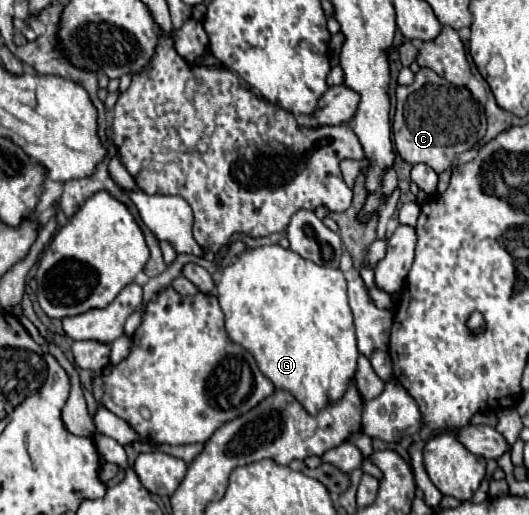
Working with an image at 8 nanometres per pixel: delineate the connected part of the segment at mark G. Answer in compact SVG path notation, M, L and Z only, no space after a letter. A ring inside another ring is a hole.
M264 245L254 251L242 251L232 265L222 271L216 285L220 309L226 317L226 331L232 341L242 345L260 365L260 371L278 389L288 389L308 413L318 413L328 401L338 401L356 371L354 317L348 305L346 279L340 269L320 267L298 253L280 245Z

